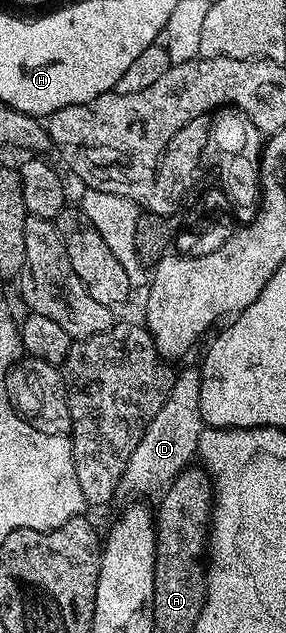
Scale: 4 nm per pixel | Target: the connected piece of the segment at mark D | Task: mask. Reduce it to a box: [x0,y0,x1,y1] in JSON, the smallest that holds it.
[119,369,204,493]

